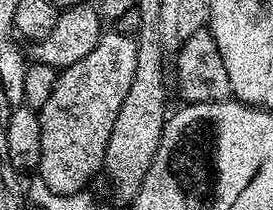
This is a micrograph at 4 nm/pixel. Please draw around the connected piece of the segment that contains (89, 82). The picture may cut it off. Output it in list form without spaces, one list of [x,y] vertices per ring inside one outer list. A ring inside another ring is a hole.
[[[105,32],[102,33],[99,44],[95,44],[95,48],[91,48],[91,52],[87,52],[87,56],[83,56],[83,60],[75,60],[75,64],[64,67],[58,73],[55,80],[55,88],[51,88],[51,96],[47,96],[47,104],[43,104],[43,108],[39,111],[41,115],[41,159],[37,165],[39,177],[47,184],[47,187],[57,194],[75,194],[84,191],[96,174],[102,173],[105,164],[105,153],[107,152],[107,140],[111,140],[111,128],[115,128],[115,116],[119,116],[119,108],[123,104],[123,99],[127,96],[127,91],[131,89],[131,80],[135,80],[135,52],[137,51],[136,41],[128,33]]]

